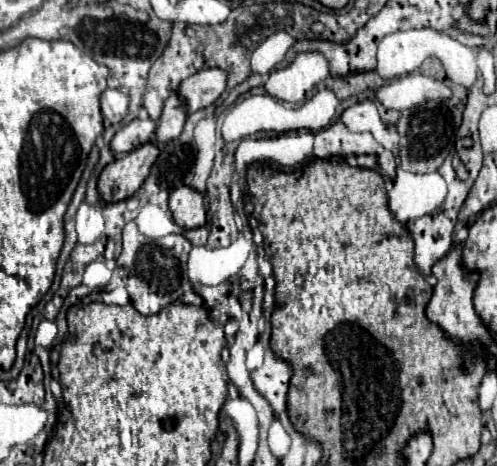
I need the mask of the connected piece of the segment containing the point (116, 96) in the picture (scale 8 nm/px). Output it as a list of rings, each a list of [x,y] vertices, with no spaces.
[[[106,89],[100,97],[100,107],[104,119],[110,123],[120,123],[128,113],[128,95],[120,89]]]

